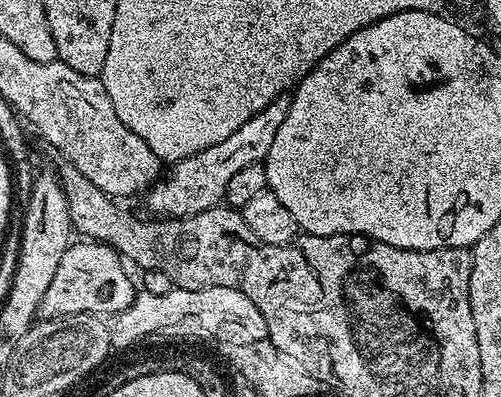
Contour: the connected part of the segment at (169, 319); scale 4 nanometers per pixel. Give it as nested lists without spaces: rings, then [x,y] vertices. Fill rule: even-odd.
[[[213,286],[205,290],[185,290],[172,287],[169,294],[149,294],[140,291],[127,309],[112,315],[109,320],[111,330],[111,347],[115,350],[131,350],[138,340],[146,336],[155,336],[160,332],[163,336],[188,336],[191,340],[216,340],[219,346],[249,346],[249,342],[261,342],[268,339],[265,318],[261,318],[261,310],[241,294],[241,290],[233,290],[229,286]]]

